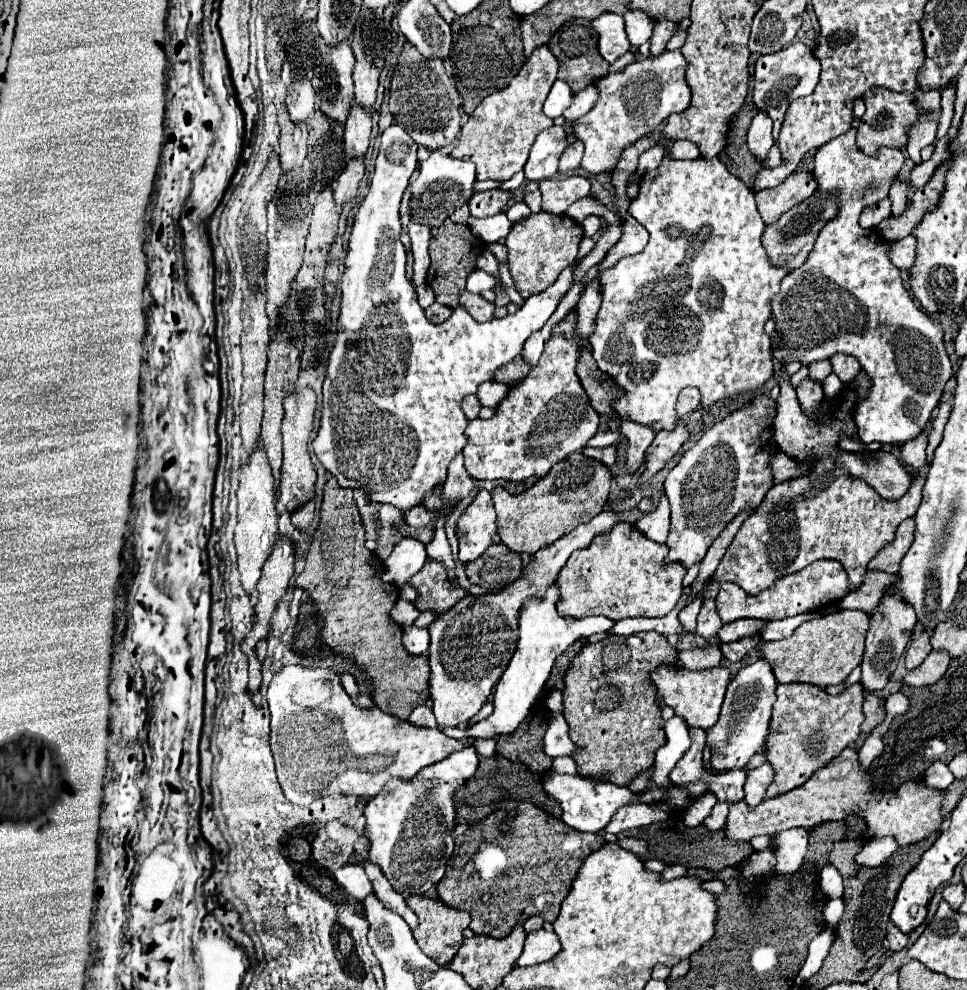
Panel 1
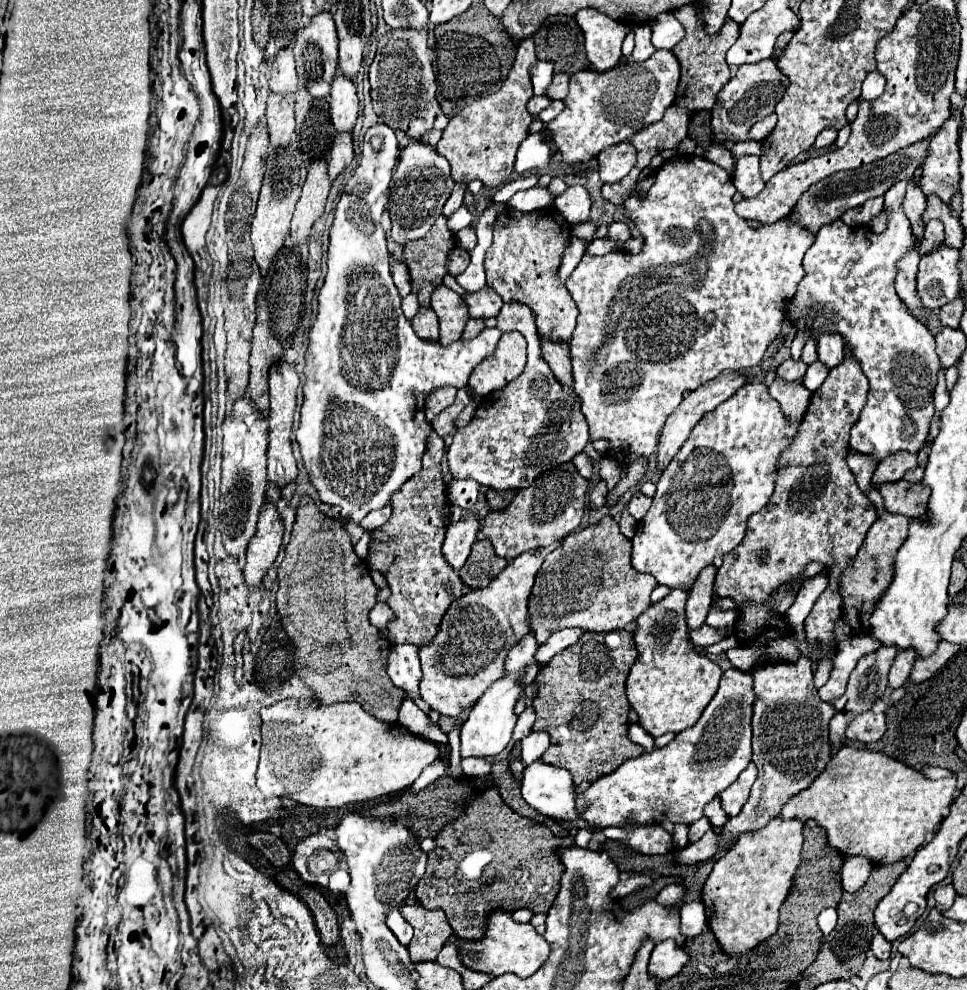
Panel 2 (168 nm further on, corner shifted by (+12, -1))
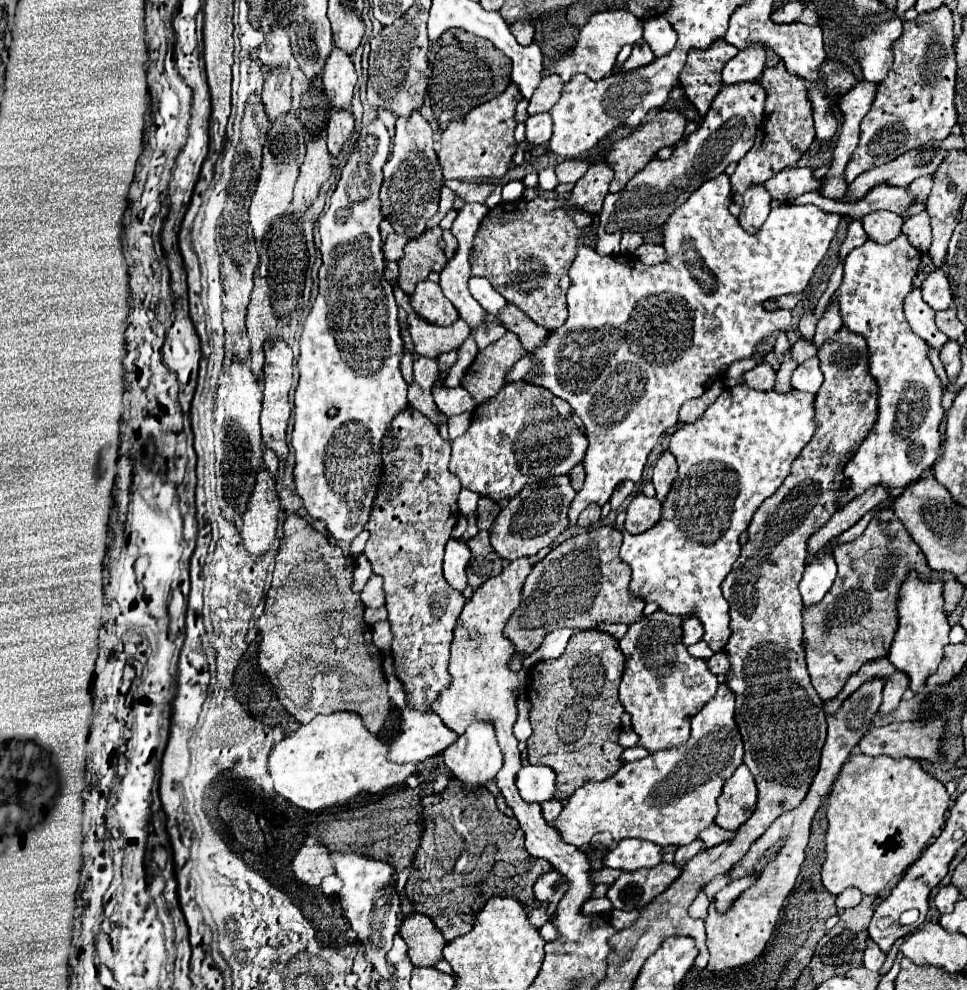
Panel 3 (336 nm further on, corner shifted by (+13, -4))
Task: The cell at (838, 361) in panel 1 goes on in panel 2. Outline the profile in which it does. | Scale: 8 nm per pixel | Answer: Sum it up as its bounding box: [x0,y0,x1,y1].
[817,335,845,369]

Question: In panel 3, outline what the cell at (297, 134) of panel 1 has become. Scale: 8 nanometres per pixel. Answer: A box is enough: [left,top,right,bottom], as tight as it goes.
[262,68,292,122]

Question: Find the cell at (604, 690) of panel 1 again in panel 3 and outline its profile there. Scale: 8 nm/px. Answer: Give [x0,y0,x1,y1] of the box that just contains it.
[526,630,624,800]

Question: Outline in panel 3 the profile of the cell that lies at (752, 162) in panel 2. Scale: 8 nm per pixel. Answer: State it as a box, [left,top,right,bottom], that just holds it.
[738,186,770,234]

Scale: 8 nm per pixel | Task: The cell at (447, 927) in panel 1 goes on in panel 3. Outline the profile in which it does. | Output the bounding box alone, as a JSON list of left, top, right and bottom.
[400,914,446,966]

